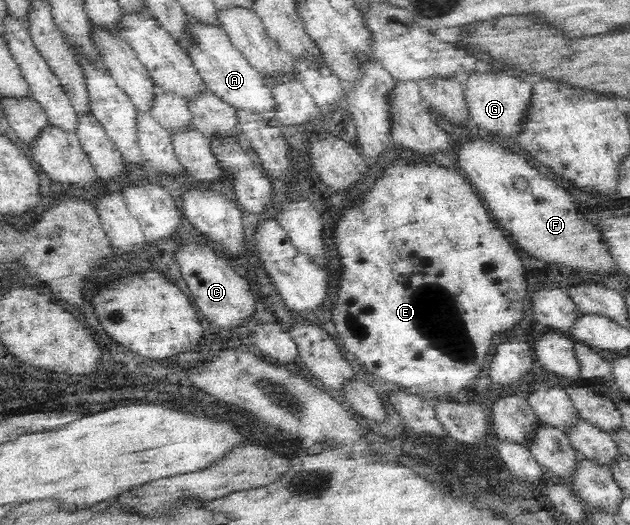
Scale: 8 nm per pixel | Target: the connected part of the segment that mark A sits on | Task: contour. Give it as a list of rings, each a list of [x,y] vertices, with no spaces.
[[[192,18],[191,33],[197,39],[197,46],[191,55],[198,74],[204,78],[208,90],[224,103],[234,107],[238,113],[254,116],[267,124],[268,121],[276,119],[278,115],[278,102],[274,98],[274,90],[268,86],[263,76],[251,67],[244,54],[236,49],[228,34],[220,27],[202,26],[196,24]]]

